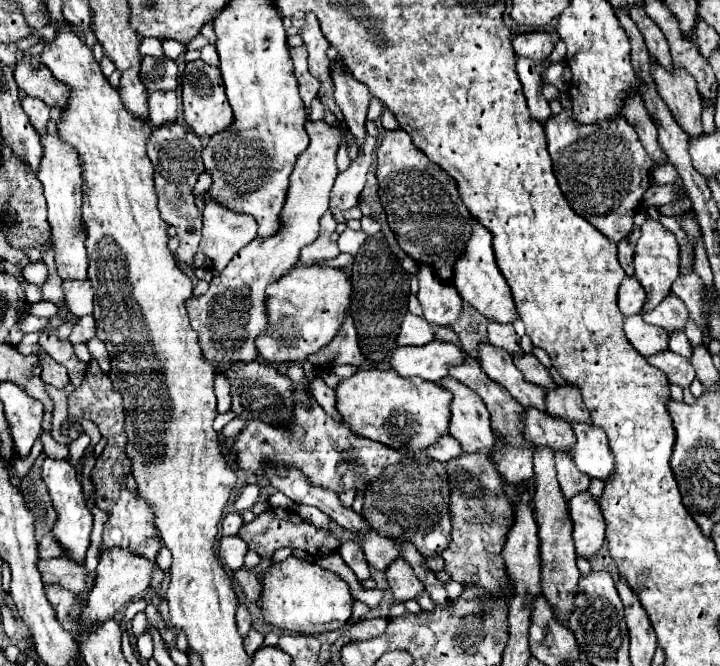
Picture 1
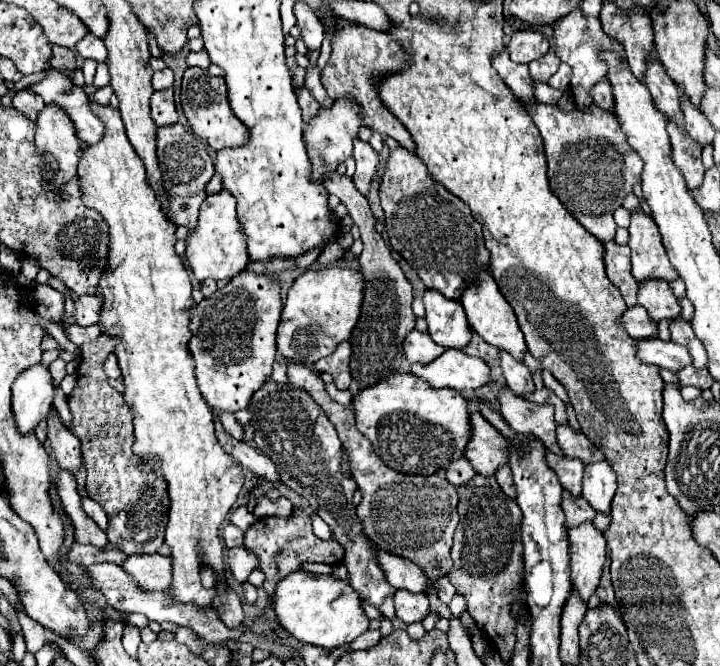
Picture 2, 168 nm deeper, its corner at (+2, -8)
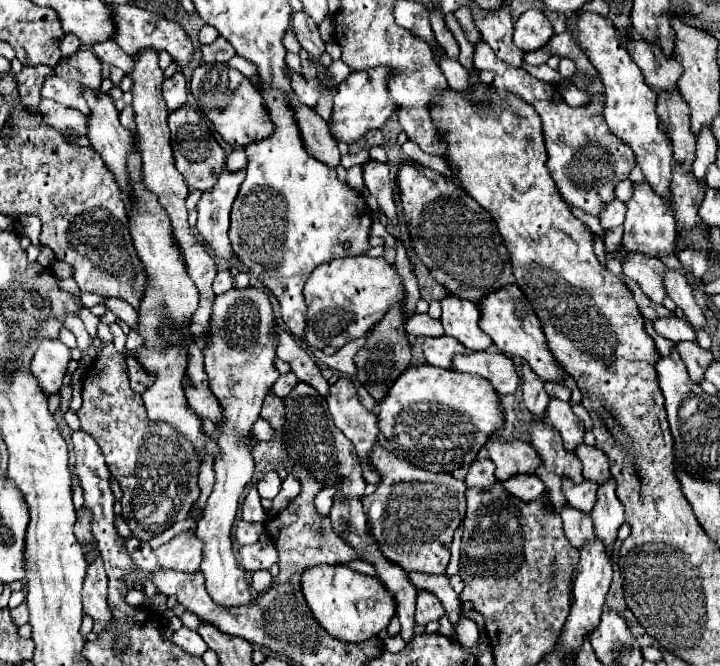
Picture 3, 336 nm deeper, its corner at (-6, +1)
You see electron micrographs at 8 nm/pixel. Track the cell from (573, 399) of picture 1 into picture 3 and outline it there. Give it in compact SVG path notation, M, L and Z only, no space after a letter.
M582 443L582 447L578 447L578 451L576 451L576 457L582 461L586 479L604 483L610 477L610 465L608 465L606 453L600 451L598 447L590 447L590 445Z

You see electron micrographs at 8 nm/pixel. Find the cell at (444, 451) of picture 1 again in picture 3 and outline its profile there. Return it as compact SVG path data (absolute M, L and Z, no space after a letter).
M476 459L468 473L466 473L466 485L468 487L480 487L480 489L490 489L496 481L494 477L494 463L490 459Z

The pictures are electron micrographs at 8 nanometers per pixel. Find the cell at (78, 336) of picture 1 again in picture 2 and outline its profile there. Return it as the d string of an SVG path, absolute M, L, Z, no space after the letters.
M102 334L80 346L78 382L74 394L68 396L72 414L68 430L82 442L88 472L86 494L100 502L108 514L108 540L126 554L154 554L164 542L170 498L164 476L158 474L152 462L142 462L142 458L132 452L132 410L126 406L122 394L108 384L108 376L102 368L116 344L118 336Z

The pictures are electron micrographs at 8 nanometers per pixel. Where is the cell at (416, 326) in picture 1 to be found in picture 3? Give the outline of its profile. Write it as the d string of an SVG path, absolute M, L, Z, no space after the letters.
M442 335L442 337L424 337L422 351L428 365L440 369L452 369L452 357L462 351L466 353L468 349L462 347L462 343L454 341L452 337Z

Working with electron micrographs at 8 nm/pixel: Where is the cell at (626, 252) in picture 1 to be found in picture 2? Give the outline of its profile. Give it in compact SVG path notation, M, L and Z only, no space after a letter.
M614 240L604 242L604 266L610 282L622 292L628 306L636 306L638 284L630 274L630 248L618 246Z

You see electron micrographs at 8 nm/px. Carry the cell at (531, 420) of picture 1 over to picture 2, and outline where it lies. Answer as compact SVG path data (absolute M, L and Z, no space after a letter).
M552 456L550 458L550 470L558 476L558 482L566 492L570 492L574 498L582 492L582 474L584 464L580 460L566 460L566 456Z

